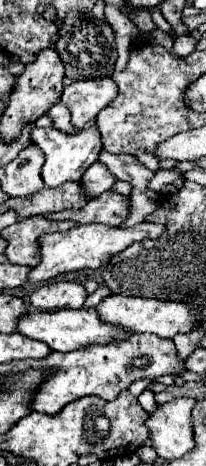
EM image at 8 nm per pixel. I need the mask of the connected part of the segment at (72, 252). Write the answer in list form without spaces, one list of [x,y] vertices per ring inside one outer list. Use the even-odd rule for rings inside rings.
[[[143,222],[143,224],[137,224],[133,228],[109,228],[105,224],[85,224],[85,226],[79,224],[79,226],[75,226],[71,230],[65,230],[65,232],[45,234],[39,240],[41,264],[35,266],[29,272],[29,280],[31,282],[43,282],[43,280],[51,280],[57,274],[65,274],[65,272],[73,272],[73,270],[83,270],[83,268],[107,266],[109,258],[113,258],[115,254],[119,254],[121,250],[125,250],[133,242],[141,242],[145,238],[149,238],[149,240],[155,238],[157,240],[163,232],[165,232],[163,224]]]

